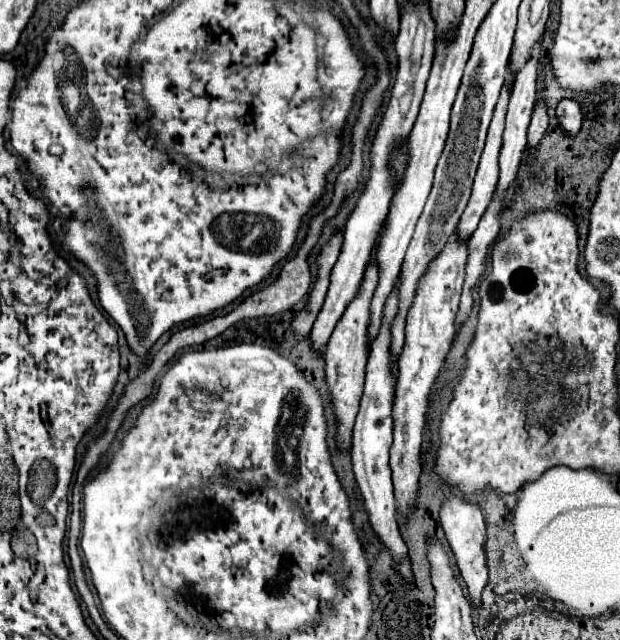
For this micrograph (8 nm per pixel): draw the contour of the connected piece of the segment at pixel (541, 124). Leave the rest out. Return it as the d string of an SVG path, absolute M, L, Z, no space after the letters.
M539 101L539 103L535 105L535 109L533 109L533 119L531 119L531 125L529 125L529 137L527 137L529 141L527 141L527 143L529 143L531 149L539 145L539 141L541 141L545 129L547 129L547 125L549 125L547 105L545 105L543 101Z

